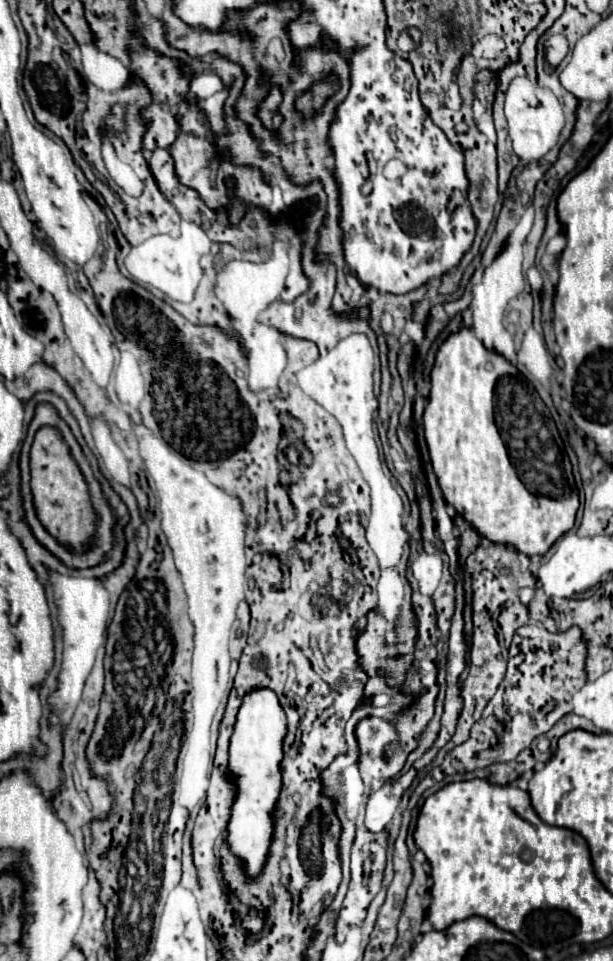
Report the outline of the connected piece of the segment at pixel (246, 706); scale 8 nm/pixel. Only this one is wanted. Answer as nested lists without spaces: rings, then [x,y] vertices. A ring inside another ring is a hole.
[[[268,688],[244,696],[238,712],[236,728],[230,738],[230,764],[228,770],[238,776],[238,796],[232,804],[232,818],[228,824],[228,846],[246,864],[246,874],[256,876],[266,862],[266,852],[272,836],[270,810],[280,792],[280,762],[282,738],[286,734],[286,716],[278,698]]]

